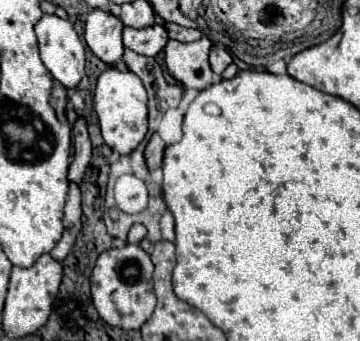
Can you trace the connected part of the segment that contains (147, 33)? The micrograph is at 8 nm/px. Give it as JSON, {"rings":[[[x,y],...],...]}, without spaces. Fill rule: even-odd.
{"rings":[[[150,25],[150,27],[144,27],[144,29],[124,27],[122,39],[124,39],[124,47],[128,47],[128,49],[140,53],[140,55],[154,57],[166,47],[168,33],[162,25]]]}

